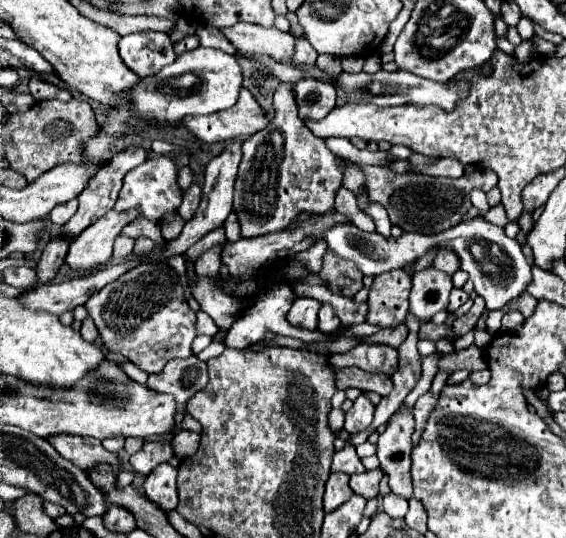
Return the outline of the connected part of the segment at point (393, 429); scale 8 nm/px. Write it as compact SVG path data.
M401 405L389 419L387 431L379 435L377 457L381 469L389 475L391 491L409 499L413 495L411 487L411 433L415 427L413 409Z

